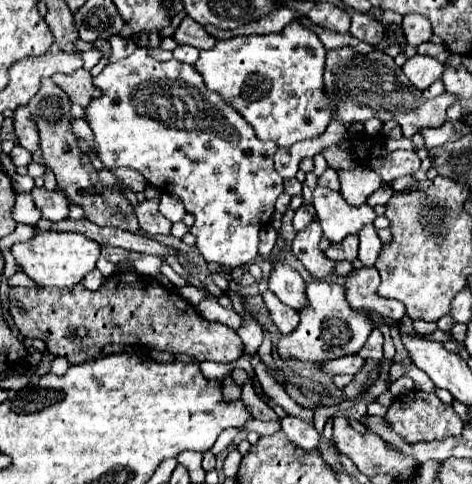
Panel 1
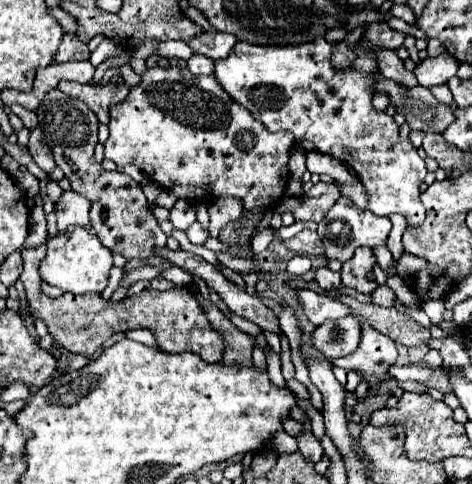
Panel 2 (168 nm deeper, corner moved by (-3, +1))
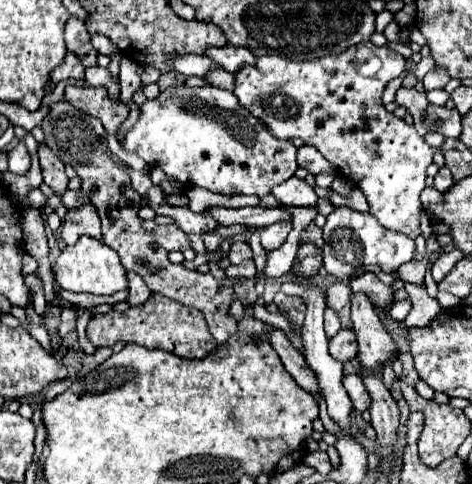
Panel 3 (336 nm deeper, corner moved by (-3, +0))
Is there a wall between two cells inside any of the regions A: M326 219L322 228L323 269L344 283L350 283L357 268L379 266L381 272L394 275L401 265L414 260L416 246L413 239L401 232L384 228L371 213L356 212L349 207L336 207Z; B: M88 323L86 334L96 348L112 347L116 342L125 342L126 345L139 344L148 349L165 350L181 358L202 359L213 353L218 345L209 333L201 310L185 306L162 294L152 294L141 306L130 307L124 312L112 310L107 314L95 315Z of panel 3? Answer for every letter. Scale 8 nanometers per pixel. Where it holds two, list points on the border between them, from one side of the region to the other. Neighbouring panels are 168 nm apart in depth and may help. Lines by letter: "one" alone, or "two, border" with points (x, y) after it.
A: one
B: one

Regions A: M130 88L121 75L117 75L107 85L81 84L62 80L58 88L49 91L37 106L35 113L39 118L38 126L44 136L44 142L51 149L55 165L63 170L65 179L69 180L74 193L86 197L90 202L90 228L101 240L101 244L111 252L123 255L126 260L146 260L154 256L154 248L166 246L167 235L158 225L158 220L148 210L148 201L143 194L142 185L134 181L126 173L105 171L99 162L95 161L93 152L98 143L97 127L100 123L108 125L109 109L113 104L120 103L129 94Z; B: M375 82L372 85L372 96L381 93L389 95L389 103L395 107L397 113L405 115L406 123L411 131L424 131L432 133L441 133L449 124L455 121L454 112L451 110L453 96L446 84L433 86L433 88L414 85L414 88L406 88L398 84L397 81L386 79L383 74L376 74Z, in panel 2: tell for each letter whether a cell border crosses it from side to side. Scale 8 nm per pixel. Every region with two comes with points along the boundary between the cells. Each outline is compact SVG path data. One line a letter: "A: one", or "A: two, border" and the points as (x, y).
A: two, border (57, 88), (66, 95), (82, 100), (99, 121)
B: two, border (430, 88), (429, 91), (440, 102), (449, 106)

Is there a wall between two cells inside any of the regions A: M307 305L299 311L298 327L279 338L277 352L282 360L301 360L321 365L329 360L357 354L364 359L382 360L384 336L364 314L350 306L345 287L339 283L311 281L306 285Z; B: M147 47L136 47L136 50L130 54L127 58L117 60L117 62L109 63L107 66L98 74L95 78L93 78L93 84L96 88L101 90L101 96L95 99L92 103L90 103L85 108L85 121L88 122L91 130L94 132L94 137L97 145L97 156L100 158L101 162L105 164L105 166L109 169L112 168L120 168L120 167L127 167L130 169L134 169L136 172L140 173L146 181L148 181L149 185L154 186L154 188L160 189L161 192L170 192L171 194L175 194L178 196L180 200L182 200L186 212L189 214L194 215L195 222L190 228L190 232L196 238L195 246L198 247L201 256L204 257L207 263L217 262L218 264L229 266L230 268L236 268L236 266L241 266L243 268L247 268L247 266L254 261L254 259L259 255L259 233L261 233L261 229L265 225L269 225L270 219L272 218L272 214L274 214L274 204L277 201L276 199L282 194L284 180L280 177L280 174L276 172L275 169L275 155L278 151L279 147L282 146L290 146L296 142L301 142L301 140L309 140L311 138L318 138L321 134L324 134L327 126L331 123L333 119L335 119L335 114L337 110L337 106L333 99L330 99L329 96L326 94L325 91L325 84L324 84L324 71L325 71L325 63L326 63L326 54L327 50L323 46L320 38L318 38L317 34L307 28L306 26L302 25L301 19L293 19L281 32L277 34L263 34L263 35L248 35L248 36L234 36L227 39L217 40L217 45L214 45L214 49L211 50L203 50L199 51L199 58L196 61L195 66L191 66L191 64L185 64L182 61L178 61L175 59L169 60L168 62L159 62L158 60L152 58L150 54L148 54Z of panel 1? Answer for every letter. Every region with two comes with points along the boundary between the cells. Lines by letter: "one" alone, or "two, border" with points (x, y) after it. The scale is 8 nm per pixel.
A: two, border (374, 326), (366, 339), (357, 352)
B: two, border (195, 66), (203, 82), (234, 108), (251, 126), (259, 139), (274, 141), (278, 147)

